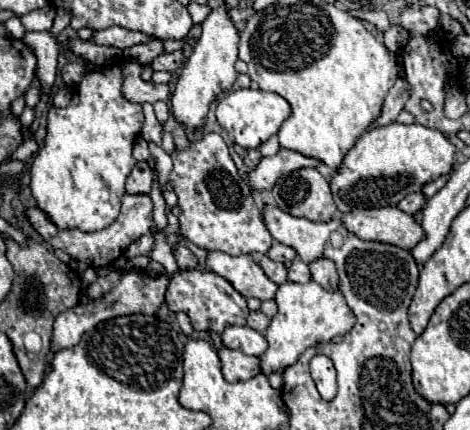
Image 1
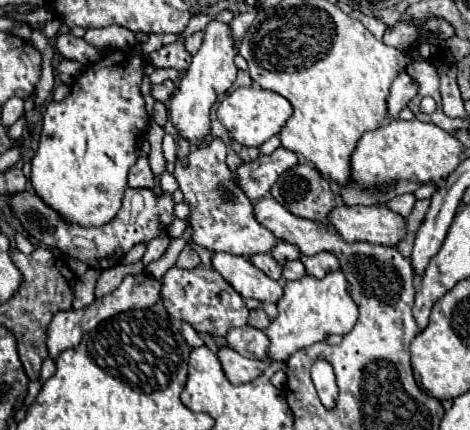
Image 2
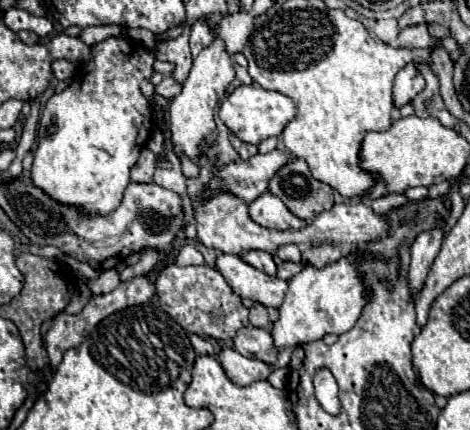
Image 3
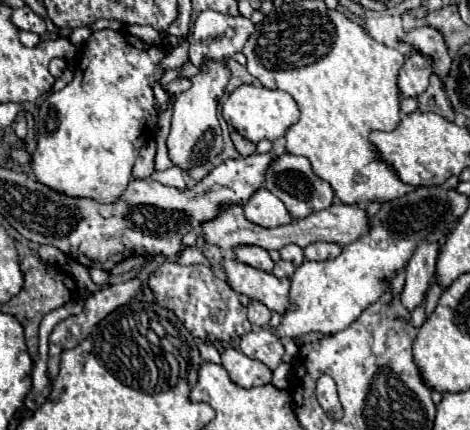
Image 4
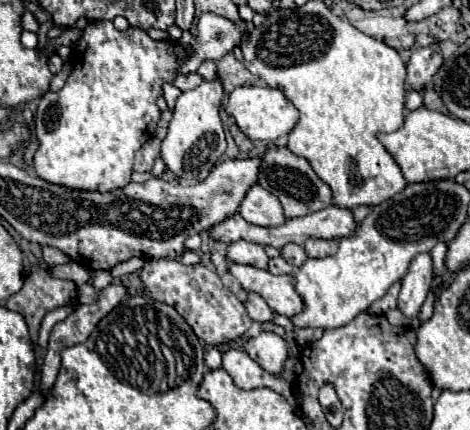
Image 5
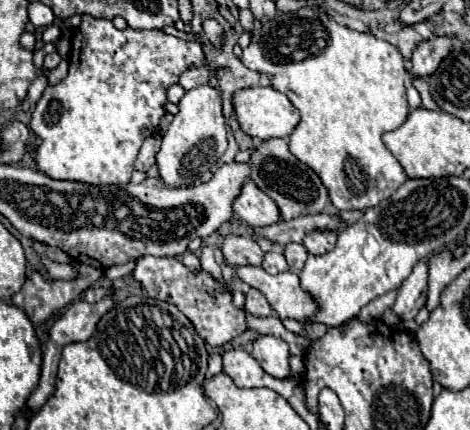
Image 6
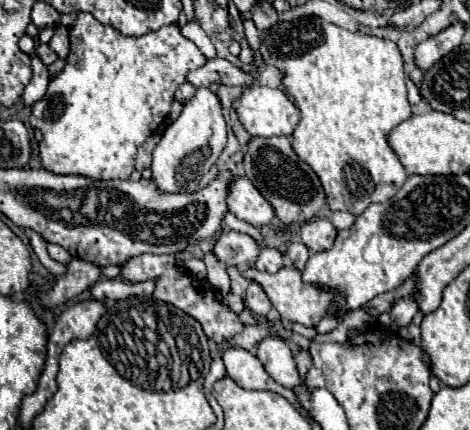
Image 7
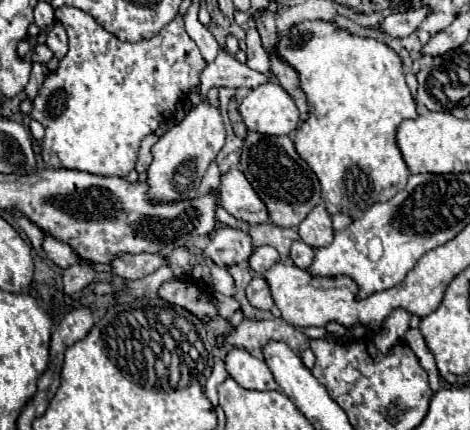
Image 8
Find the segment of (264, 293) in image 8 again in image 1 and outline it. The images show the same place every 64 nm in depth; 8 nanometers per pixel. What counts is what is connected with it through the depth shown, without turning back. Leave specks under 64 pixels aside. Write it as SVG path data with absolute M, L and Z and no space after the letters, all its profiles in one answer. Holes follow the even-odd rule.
M260 310L250 312L250 316L248 316L248 326L250 326L250 328L254 328L256 332L264 334L264 332L266 332L266 328L268 328L268 324L270 324L270 320L268 320Z

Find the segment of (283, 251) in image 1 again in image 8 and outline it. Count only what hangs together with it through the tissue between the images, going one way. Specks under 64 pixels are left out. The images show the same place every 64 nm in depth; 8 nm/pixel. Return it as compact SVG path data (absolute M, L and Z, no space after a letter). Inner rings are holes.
M296 240L296 242L292 244L290 260L292 260L298 268L306 270L306 268L308 268L308 264L312 262L312 256L314 256L314 248L310 248L308 244L304 244L302 240Z

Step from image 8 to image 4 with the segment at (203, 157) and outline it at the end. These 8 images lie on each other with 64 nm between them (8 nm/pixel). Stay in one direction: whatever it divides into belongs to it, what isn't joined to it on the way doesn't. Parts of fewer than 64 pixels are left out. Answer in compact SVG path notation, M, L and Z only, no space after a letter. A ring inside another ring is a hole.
M206 58L200 64L200 72L190 78L192 86L174 98L172 106L172 128L168 136L168 154L176 166L190 170L194 166L210 162L218 152L222 152L222 132L218 124L218 100L222 98L226 84L230 80L230 68L226 60Z

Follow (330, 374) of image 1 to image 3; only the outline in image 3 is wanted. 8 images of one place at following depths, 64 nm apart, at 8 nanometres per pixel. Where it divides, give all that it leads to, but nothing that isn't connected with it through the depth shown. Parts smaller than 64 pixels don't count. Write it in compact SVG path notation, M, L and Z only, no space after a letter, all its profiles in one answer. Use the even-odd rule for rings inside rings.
M324 368L322 374L322 408L328 414L338 414L340 412L340 402L338 402L338 384L328 368Z

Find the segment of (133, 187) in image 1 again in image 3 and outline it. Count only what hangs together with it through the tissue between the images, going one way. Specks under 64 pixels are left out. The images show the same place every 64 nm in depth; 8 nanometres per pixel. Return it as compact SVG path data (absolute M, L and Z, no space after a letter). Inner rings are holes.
M144 148L140 158L138 158L138 162L134 164L134 168L130 172L130 180L136 182L136 184L148 184L148 182L152 182L154 170L156 170L154 154L148 148Z

